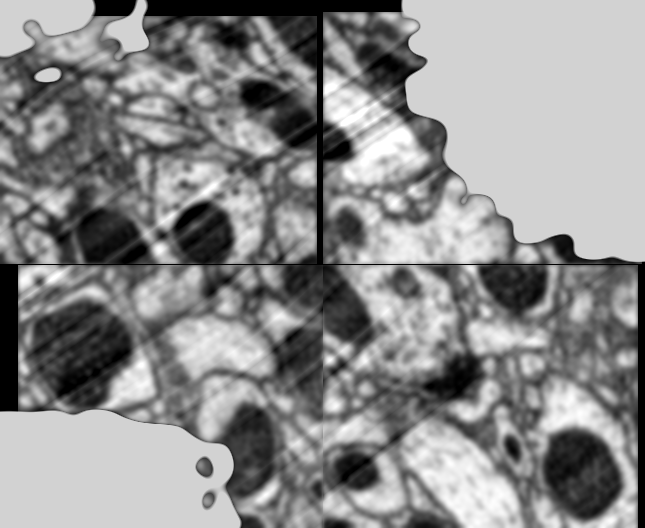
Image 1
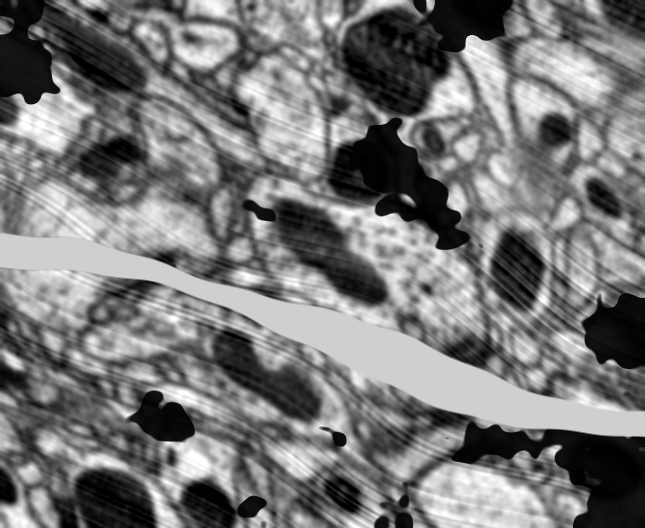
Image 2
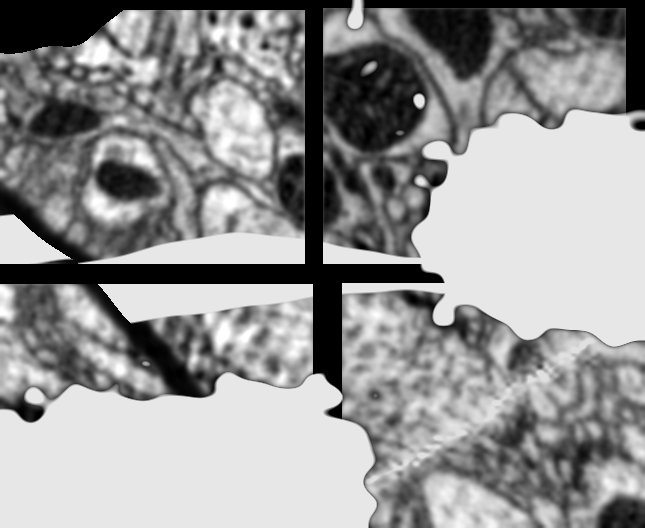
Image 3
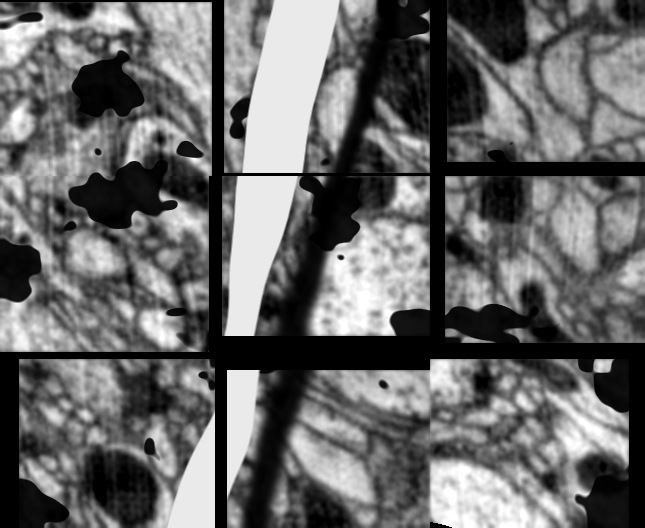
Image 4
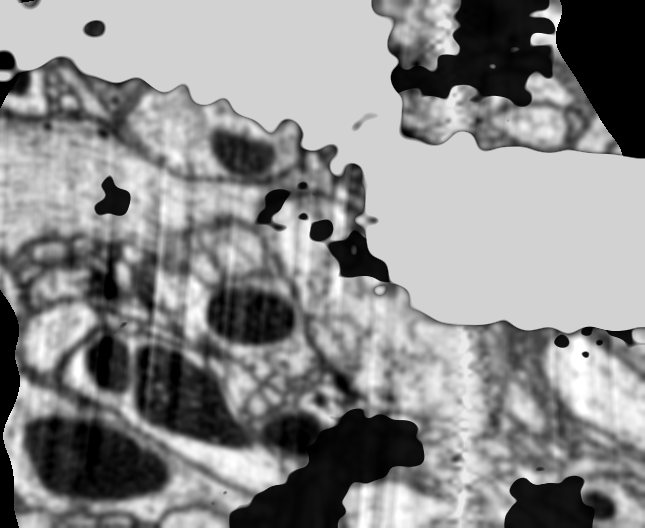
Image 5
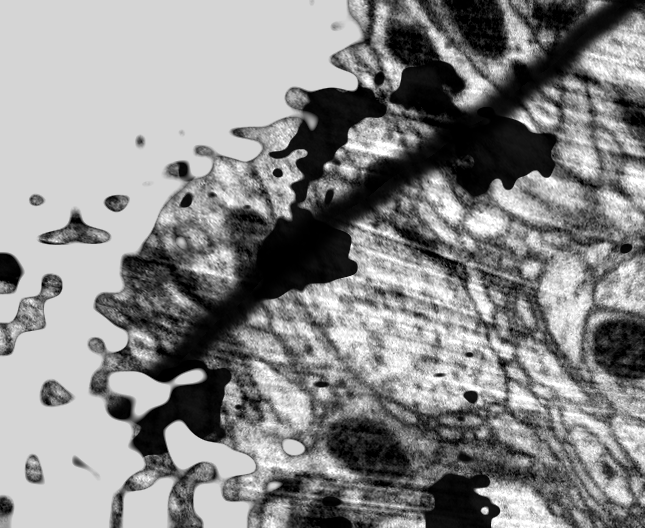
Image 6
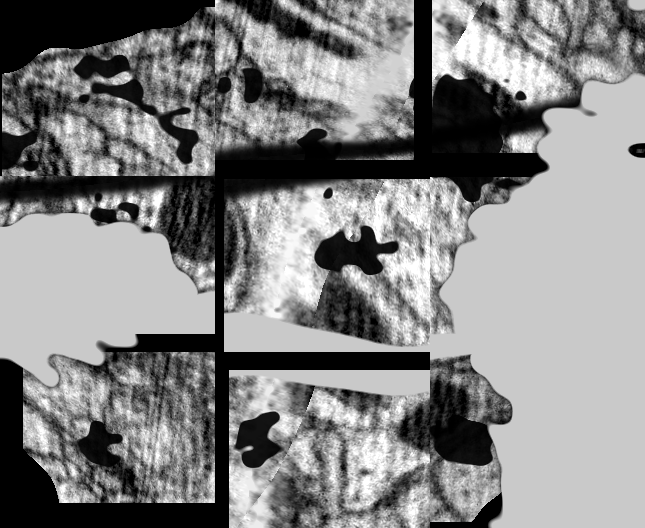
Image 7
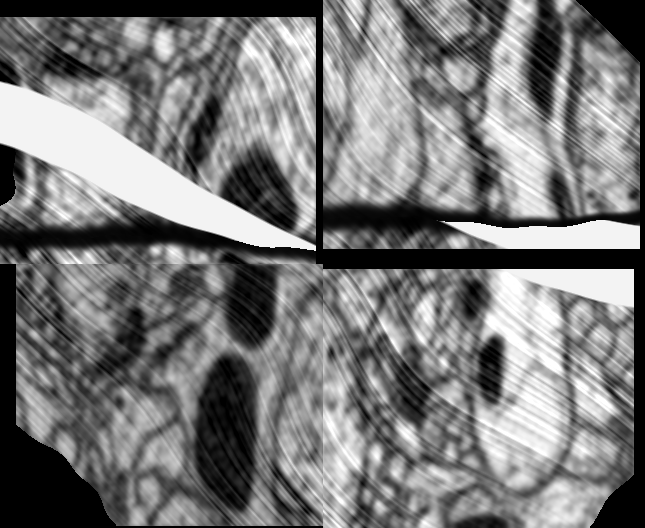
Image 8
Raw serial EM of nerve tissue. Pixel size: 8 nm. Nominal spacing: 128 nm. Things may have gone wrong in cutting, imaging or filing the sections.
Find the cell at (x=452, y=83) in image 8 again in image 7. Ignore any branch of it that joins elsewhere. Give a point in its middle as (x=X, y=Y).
(x=221, y=52)

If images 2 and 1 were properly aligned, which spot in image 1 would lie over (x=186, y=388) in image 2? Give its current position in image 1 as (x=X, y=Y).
(x=202, y=129)

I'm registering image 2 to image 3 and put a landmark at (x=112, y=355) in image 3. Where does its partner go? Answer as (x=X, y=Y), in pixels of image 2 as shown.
(x=65, y=327)

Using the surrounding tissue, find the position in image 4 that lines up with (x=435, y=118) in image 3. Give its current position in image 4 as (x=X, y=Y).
(x=487, y=96)

